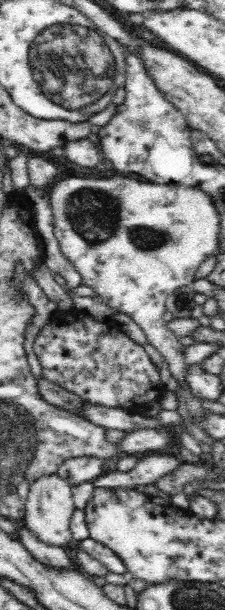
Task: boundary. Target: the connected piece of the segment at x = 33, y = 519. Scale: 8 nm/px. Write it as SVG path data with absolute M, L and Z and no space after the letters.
M55 474L31 484L24 504L24 517L18 523L29 535L35 536L35 540L64 549L75 542L71 530L75 509L72 487Z

